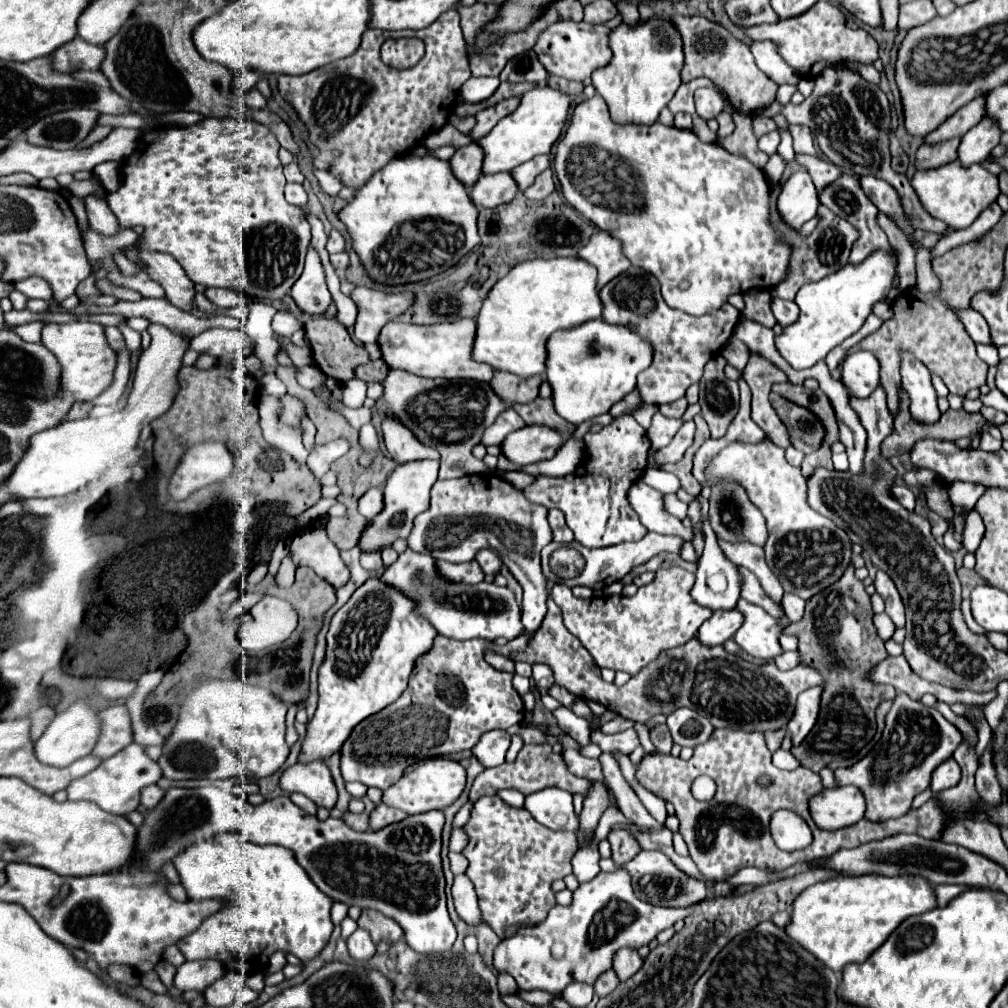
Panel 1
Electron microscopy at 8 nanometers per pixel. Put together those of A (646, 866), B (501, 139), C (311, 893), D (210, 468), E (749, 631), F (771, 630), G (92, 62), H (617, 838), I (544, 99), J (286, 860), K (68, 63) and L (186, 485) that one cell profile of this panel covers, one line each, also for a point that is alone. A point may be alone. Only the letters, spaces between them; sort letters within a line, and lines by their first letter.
A
B I
C J
D L
E F
G K
H

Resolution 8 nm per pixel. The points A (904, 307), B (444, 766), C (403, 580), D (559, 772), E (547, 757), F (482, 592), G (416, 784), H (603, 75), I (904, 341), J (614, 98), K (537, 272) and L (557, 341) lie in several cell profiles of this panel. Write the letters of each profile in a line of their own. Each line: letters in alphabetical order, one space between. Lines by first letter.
A I
B G
C F
D E
H J
K
L

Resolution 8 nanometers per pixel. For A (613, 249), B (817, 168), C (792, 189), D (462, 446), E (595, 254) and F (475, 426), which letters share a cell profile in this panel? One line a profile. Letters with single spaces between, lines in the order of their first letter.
A E
B
C
D F

